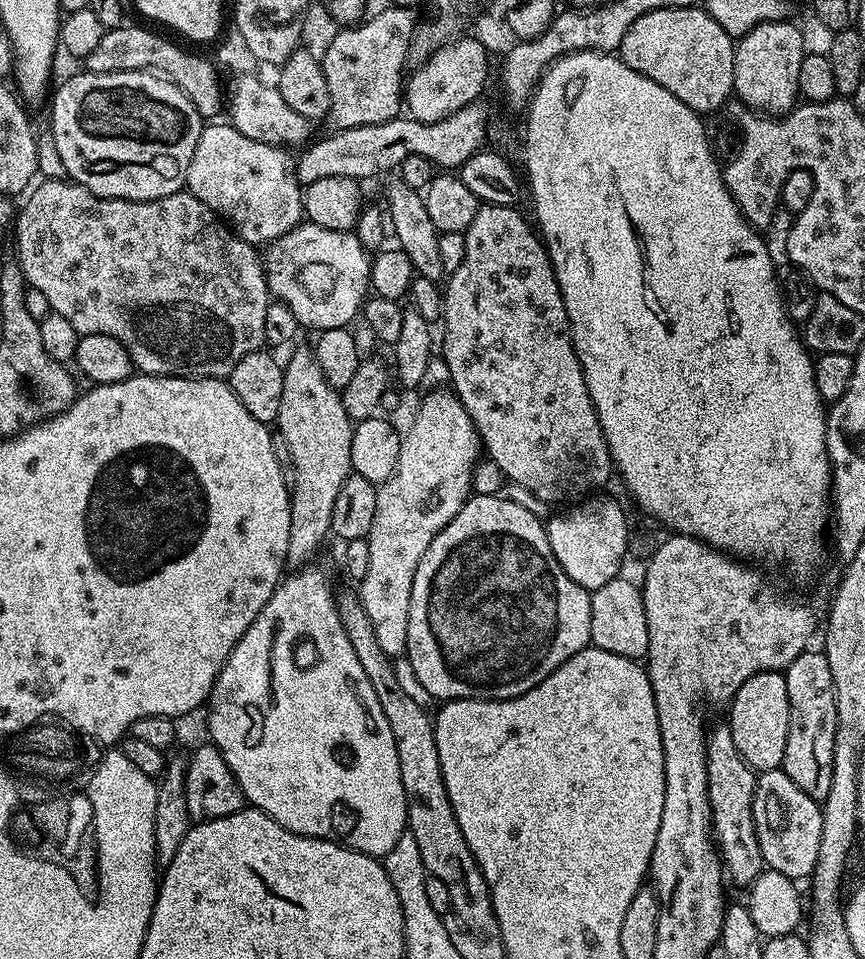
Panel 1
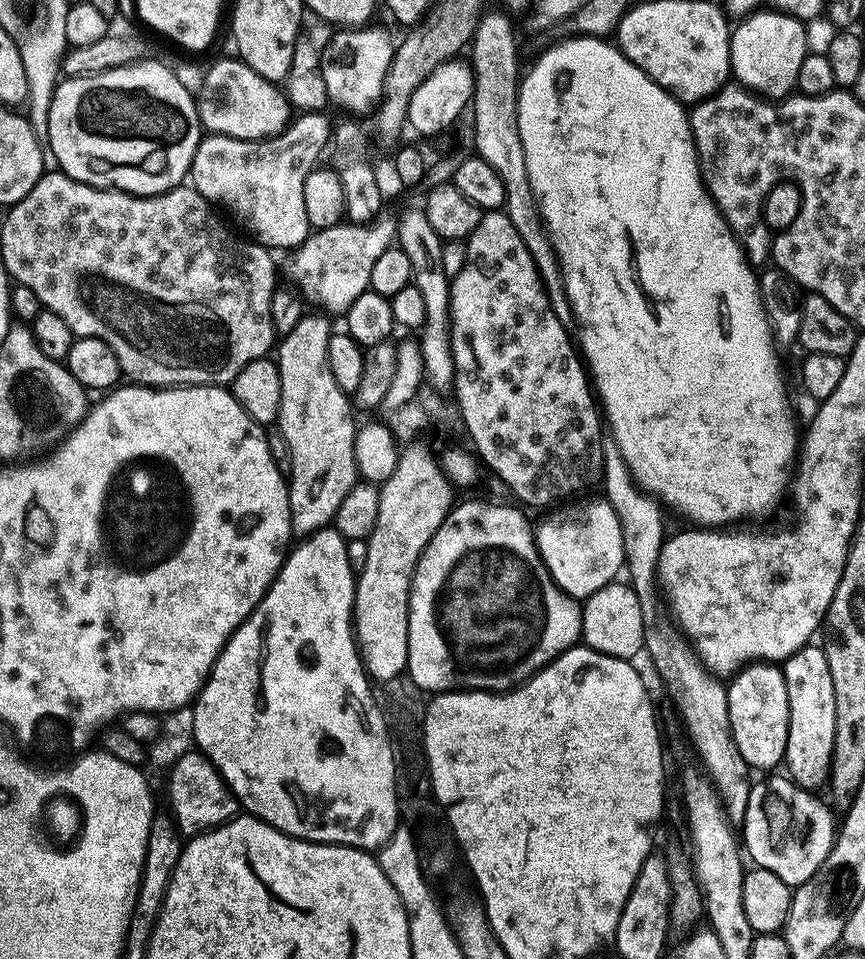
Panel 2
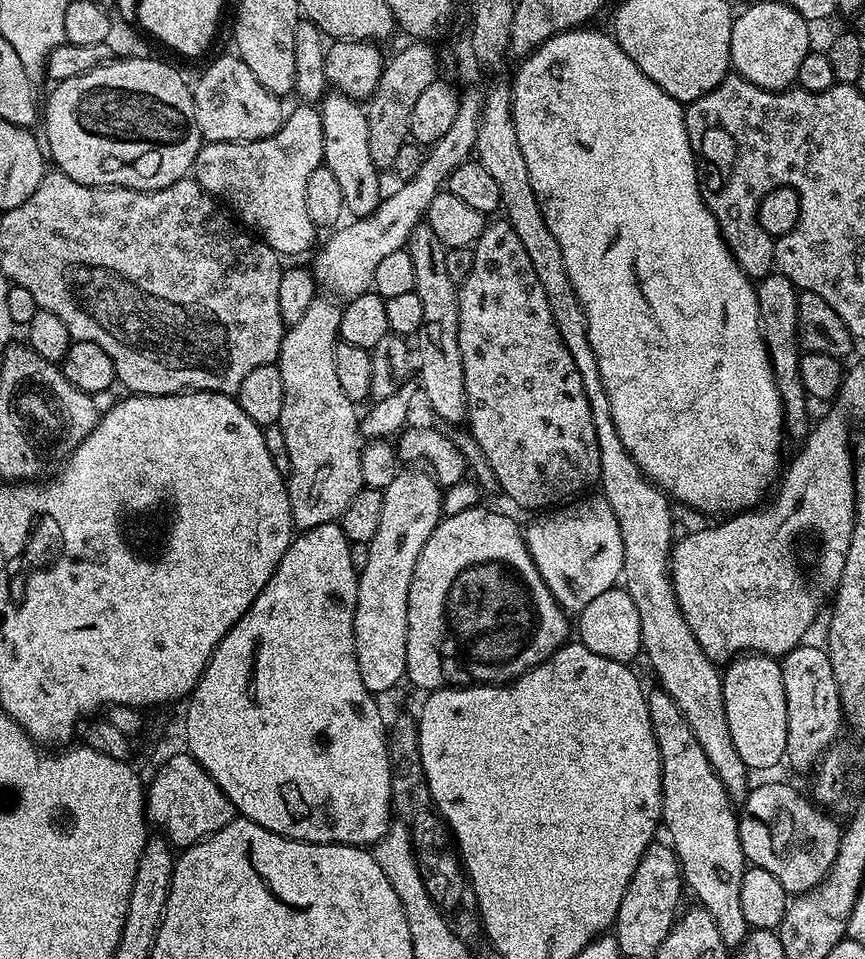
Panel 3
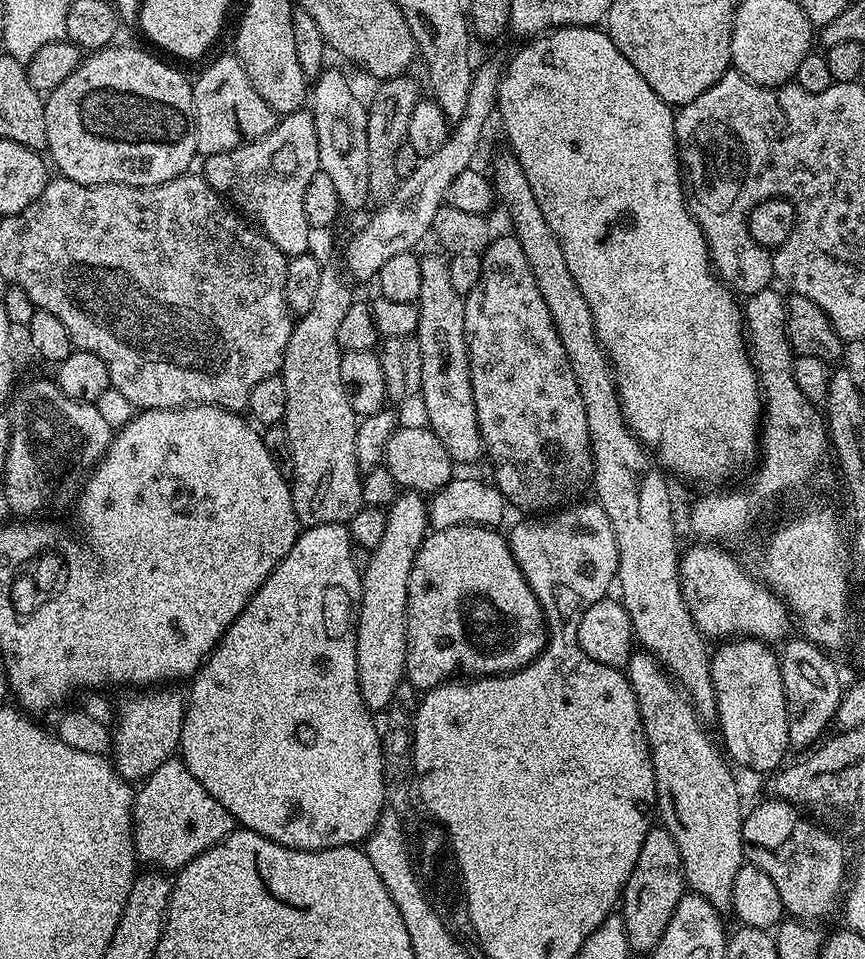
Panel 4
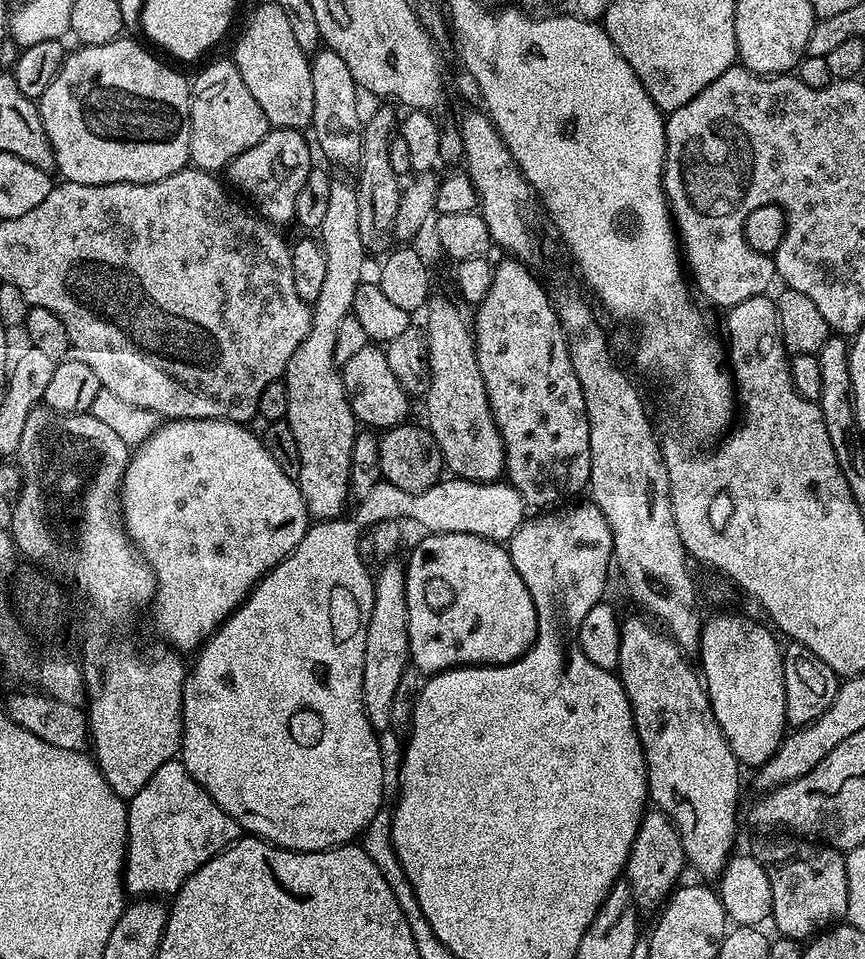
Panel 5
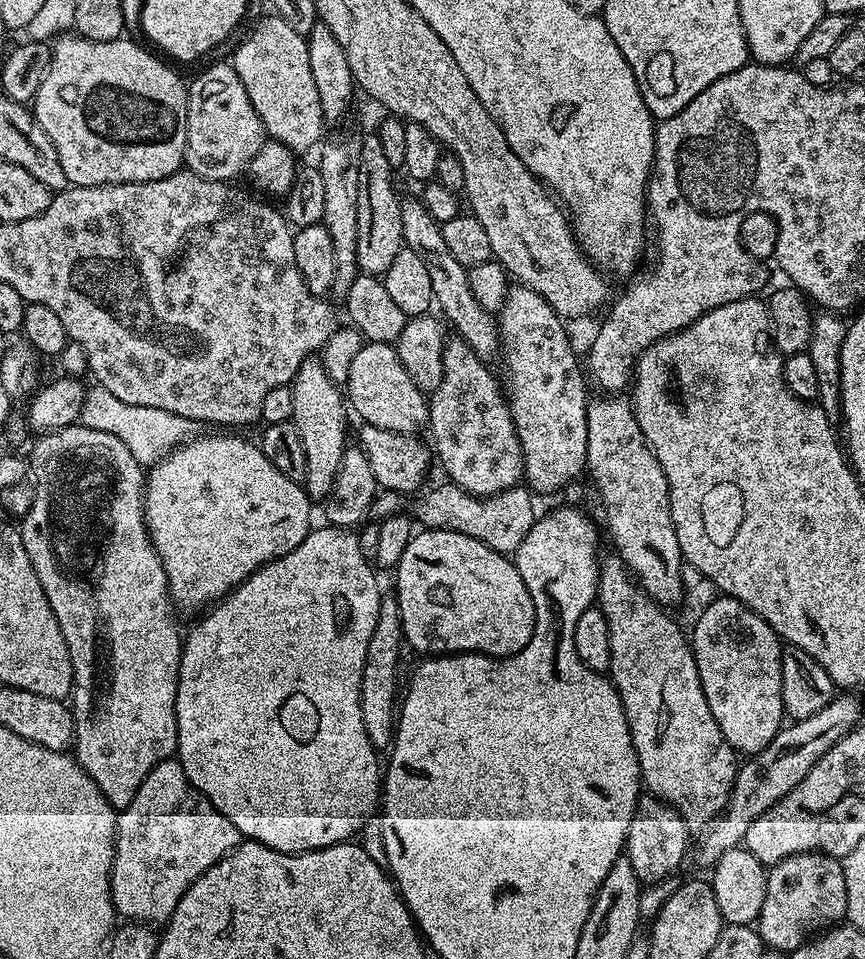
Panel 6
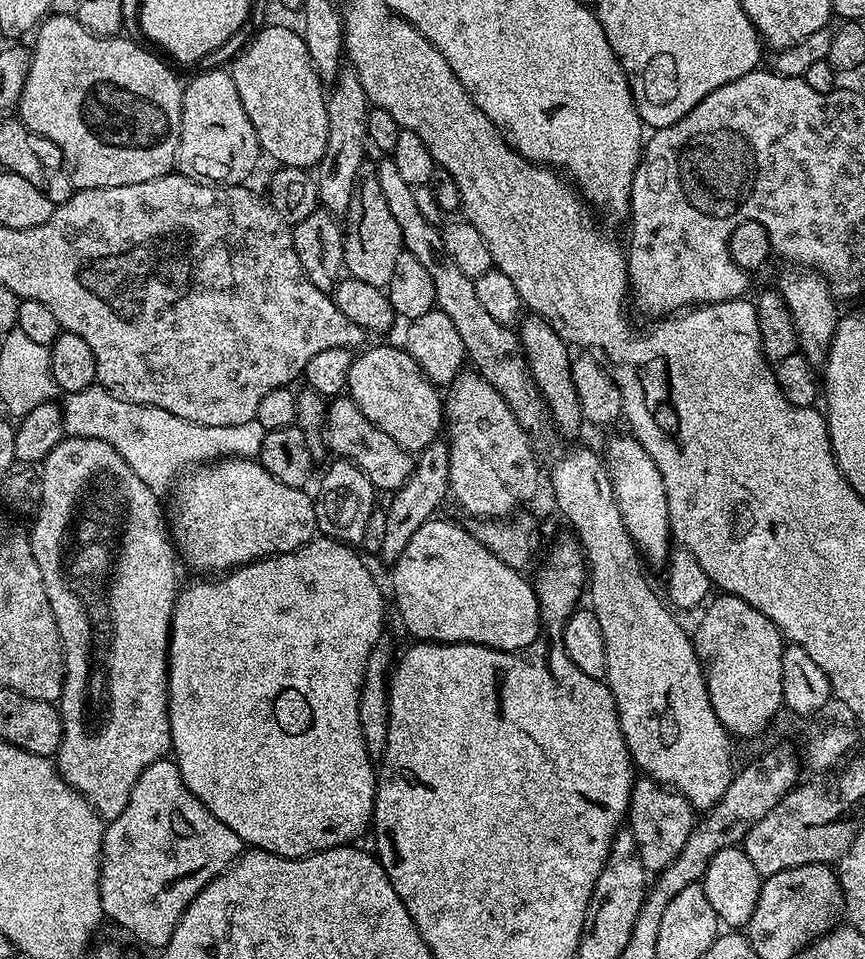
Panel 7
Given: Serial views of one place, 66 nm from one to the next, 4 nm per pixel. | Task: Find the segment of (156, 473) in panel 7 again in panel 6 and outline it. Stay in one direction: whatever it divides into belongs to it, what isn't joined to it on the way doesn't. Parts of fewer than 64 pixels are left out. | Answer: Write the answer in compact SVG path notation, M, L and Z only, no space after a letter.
M99 386L89 387L85 391L79 423L90 430L106 430L106 434L114 434L114 438L118 438L118 442L122 442L122 446L126 446L126 450L130 450L142 466L156 464L172 449L193 439L198 432L197 421L170 414L170 410L154 410L154 406L130 406L130 402L114 398L110 390Z

